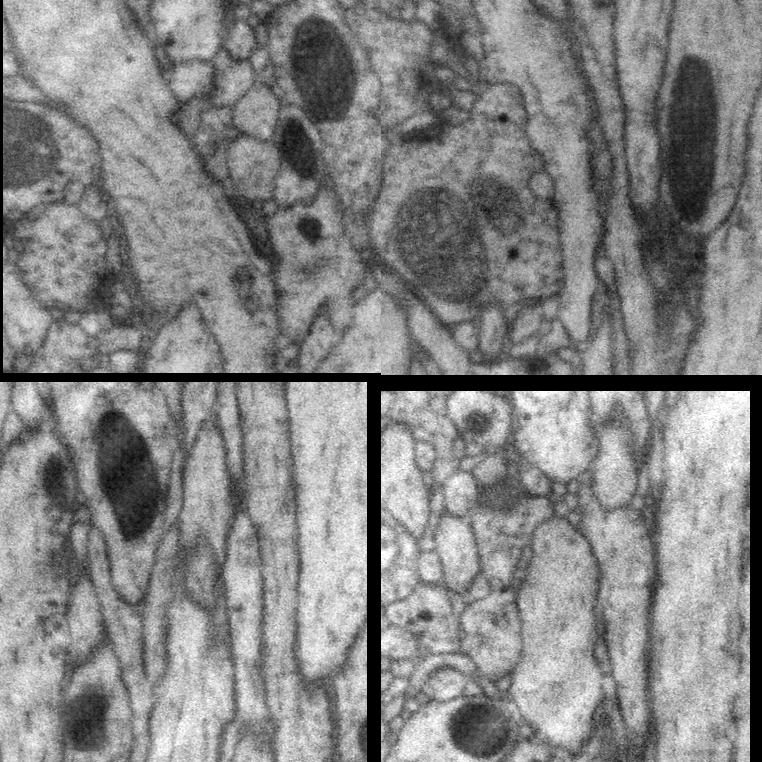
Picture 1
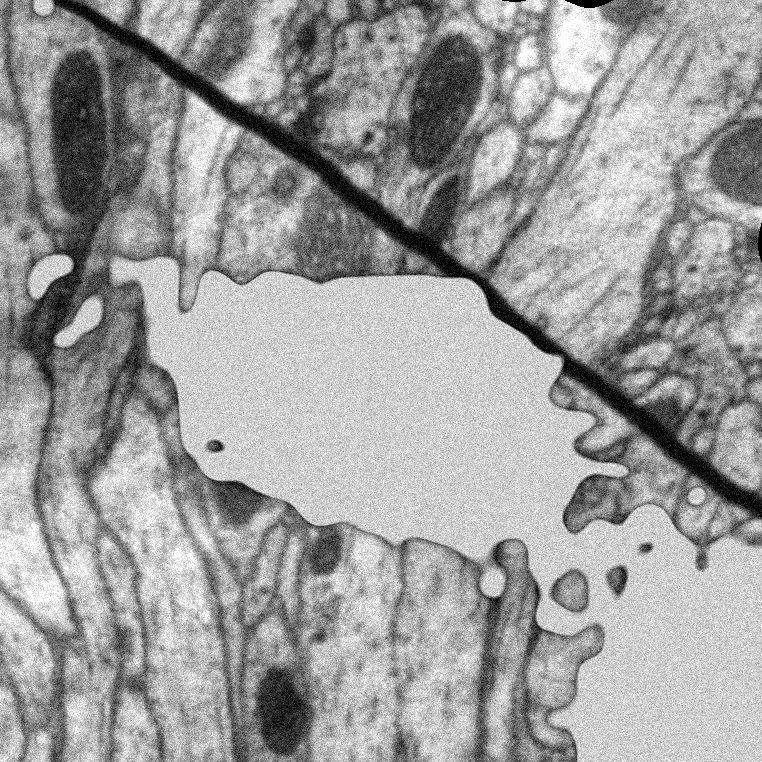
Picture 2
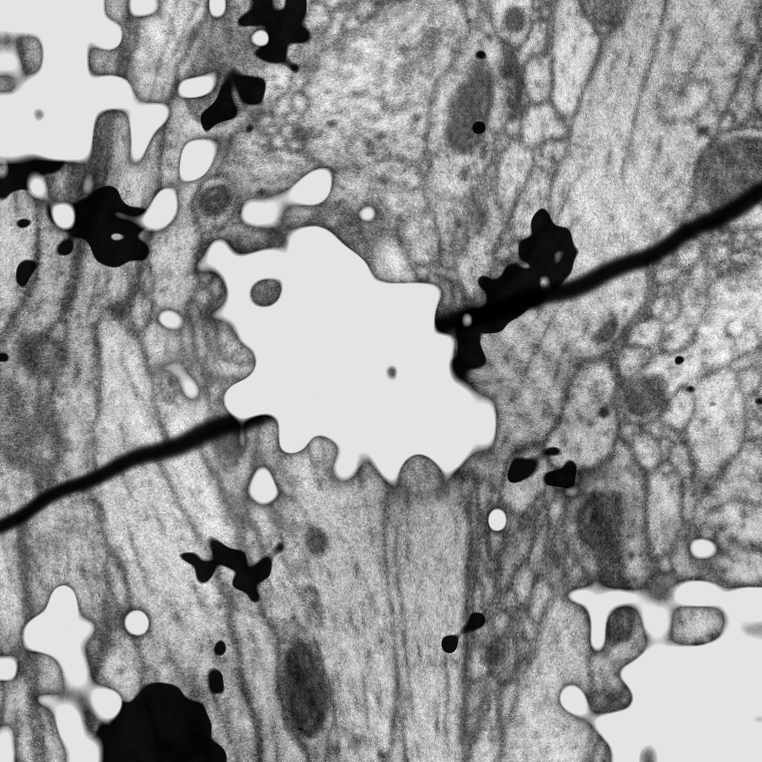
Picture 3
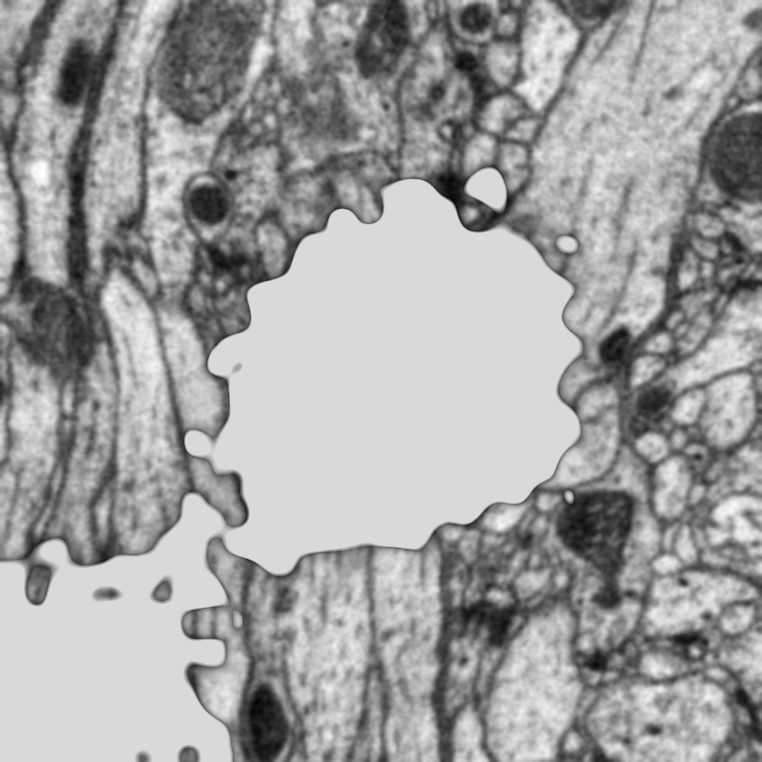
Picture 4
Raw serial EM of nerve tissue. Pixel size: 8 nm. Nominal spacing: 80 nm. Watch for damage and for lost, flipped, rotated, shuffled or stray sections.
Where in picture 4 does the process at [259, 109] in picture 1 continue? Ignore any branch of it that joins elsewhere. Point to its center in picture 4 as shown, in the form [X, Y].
[478, 157]

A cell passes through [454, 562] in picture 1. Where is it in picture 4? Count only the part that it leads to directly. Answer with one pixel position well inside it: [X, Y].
[673, 480]

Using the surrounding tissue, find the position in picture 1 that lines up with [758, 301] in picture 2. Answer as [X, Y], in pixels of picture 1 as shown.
[17, 293]

